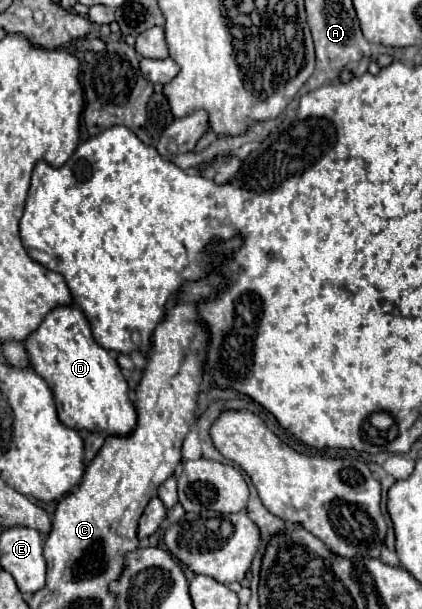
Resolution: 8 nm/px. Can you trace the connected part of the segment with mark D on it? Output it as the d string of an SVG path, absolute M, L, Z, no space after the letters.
M76 306L54 308L44 318L40 328L26 338L24 344L30 354L30 362L32 362L34 372L38 376L42 376L54 392L58 418L62 420L64 426L70 426L74 430L86 428L88 432L106 434L106 436L130 436L134 432L136 422L138 422L138 414L136 414L136 408L128 396L128 382L124 380L122 370L120 370L118 362L112 358L112 354L108 350L104 350L94 340L90 324L88 324L86 316L82 314L82 310L78 310Z

